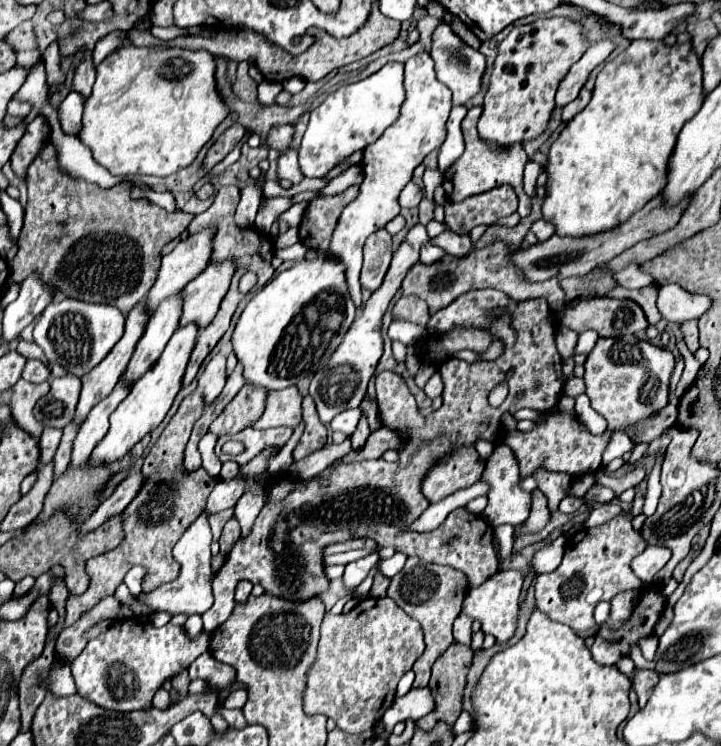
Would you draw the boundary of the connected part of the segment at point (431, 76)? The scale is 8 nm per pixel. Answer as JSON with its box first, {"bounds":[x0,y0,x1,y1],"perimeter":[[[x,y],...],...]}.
{"bounds":[307,53,451,305],"perimeter":[[[419,53],[405,63],[405,101],[401,105],[399,119],[385,129],[385,133],[363,151],[363,171],[365,181],[359,185],[359,195],[351,201],[337,223],[337,229],[331,239],[331,247],[327,251],[309,251],[307,259],[319,255],[331,255],[345,263],[347,267],[347,285],[351,289],[351,297],[355,305],[362,303],[362,286],[359,280],[361,261],[363,261],[363,245],[365,239],[375,233],[377,229],[385,227],[391,219],[399,215],[397,197],[401,189],[411,181],[413,171],[423,159],[433,151],[439,149],[447,137],[447,117],[451,111],[451,93],[441,85],[435,77],[433,59],[429,53]]]}

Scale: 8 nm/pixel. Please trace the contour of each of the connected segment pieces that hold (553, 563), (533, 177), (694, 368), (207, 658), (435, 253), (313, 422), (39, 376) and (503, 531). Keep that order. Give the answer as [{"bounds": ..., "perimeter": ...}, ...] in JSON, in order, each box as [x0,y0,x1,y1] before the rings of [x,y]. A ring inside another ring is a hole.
[{"bounds":[531,537,563,575],"perimeter":[[[557,537],[551,545],[539,549],[539,551],[533,555],[531,571],[533,571],[535,575],[539,575],[539,573],[551,573],[553,569],[559,567],[561,557],[563,557],[563,537]]]},{"bounds":[525,161,543,197],"perimeter":[[[529,161],[525,167],[525,193],[529,197],[535,197],[535,183],[537,183],[537,177],[541,171],[543,171],[543,167],[535,161]]]},{"bounds":[674,339,701,399],"perimeter":[[[681,339],[676,340],[676,347],[680,355],[684,359],[684,370],[682,376],[677,384],[676,390],[674,392],[675,396],[680,399],[682,395],[690,388],[693,384],[698,370],[701,367],[701,364],[695,359],[692,353],[685,345],[684,341]]]},{"bounds":[189,653,235,690],"perimeter":[[[205,653],[193,661],[189,667],[189,677],[201,677],[207,679],[217,689],[229,690],[235,681],[235,669],[230,665],[221,665],[211,657],[211,653]]]},{"bounds":[419,243,445,265],"perimeter":[[[425,243],[425,245],[421,245],[421,253],[419,253],[419,255],[421,255],[421,257],[419,257],[419,261],[421,261],[421,263],[425,263],[425,265],[429,265],[429,263],[433,263],[433,261],[441,259],[441,255],[445,255],[445,251],[443,251],[441,247],[437,247],[437,245]]]},{"bounds":[293,395,327,461],"perimeter":[[[310,395],[303,398],[302,417],[305,421],[305,433],[299,441],[299,445],[293,449],[293,461],[299,461],[299,459],[311,455],[313,451],[321,449],[327,441],[327,429],[319,421],[315,403]]]},{"bounds":[23,359,51,383],"perimeter":[[[31,359],[31,361],[25,363],[25,369],[23,369],[23,379],[25,381],[29,381],[29,383],[41,383],[41,381],[49,379],[49,375],[51,375],[49,367],[45,367],[41,361]]]},{"bounds":[494,524,514,559],"perimeter":[[[503,524],[494,529],[496,537],[499,539],[499,549],[503,559],[512,553],[514,543],[514,527],[510,524]]]}]

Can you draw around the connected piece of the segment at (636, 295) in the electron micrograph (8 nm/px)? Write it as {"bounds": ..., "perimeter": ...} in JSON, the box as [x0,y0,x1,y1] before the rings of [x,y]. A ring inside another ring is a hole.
{"bounds":[605,287,661,325],"perimeter":[[[655,287],[653,289],[639,289],[639,291],[611,289],[609,293],[605,293],[605,297],[611,297],[611,299],[631,299],[631,301],[635,301],[643,309],[649,325],[655,325],[661,319],[661,313],[659,313],[659,309],[655,305],[655,301],[657,301],[657,289]]]}

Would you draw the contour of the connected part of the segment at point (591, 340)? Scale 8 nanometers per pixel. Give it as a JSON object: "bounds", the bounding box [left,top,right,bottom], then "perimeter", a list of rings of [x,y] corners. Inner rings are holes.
{"bounds":[575,331,599,353],"perimeter":[[[585,331],[585,333],[581,333],[579,335],[579,341],[577,341],[577,347],[575,347],[575,353],[589,353],[591,349],[593,349],[593,345],[595,345],[595,341],[597,341],[599,337],[597,337],[597,333],[593,333],[593,331]]]}

